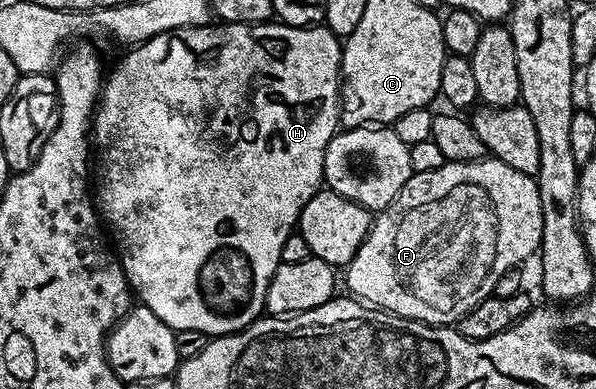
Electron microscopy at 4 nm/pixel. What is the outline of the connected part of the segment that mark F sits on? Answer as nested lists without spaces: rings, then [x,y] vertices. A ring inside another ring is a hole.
[[[484,158],[473,162],[445,162],[437,170],[417,172],[411,175],[409,182],[401,186],[401,194],[397,194],[394,202],[374,217],[365,242],[345,266],[348,288],[346,291],[352,297],[362,300],[364,304],[381,308],[385,312],[392,312],[401,318],[409,318],[426,324],[455,326],[458,325],[462,316],[469,314],[469,310],[473,310],[473,306],[477,306],[483,299],[494,293],[500,276],[518,269],[520,267],[518,264],[525,263],[531,255],[532,259],[540,251],[542,243],[543,215],[541,214],[539,186],[535,176],[526,176],[521,170],[513,170],[513,166],[494,158]]]

